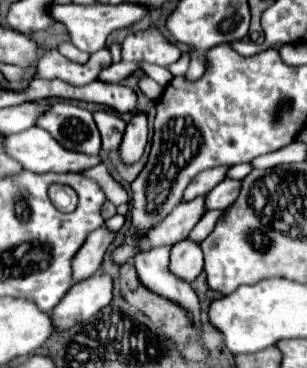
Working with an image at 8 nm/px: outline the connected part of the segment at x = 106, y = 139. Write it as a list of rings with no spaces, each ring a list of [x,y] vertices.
[[[95,112],[93,118],[95,118],[95,124],[103,138],[103,150],[111,152],[111,150],[119,148],[123,132],[125,132],[125,122],[113,112]]]

